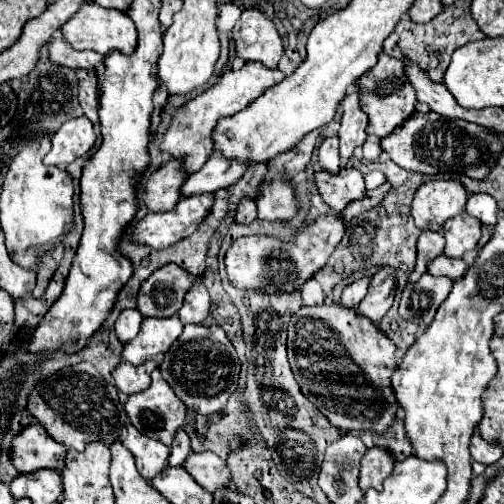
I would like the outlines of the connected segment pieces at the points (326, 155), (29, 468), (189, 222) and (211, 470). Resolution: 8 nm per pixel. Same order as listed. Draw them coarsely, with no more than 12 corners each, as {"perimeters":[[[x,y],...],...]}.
{"perimeters":[[[325,138],[319,146],[319,164],[339,174],[339,138]],[[41,424],[23,428],[11,444],[21,474],[63,472],[67,448]],[[215,194],[181,198],[169,212],[149,212],[135,242],[161,250],[191,236]],[[213,452],[191,454],[185,470],[207,492],[229,488],[231,470]]]}

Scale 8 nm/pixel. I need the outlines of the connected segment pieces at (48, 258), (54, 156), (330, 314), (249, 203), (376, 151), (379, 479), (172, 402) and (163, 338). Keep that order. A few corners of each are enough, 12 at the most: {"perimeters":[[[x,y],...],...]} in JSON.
{"perimeters":[[[55,246],[51,254],[39,258],[35,298],[47,290],[59,262],[63,260],[63,246]],[[87,116],[65,122],[43,164],[67,166],[95,144]],[[341,304],[301,308],[289,364],[345,432],[397,420],[397,346]],[[241,198],[235,222],[249,224],[257,218],[255,200]],[[367,138],[363,144],[365,160],[379,160],[383,148],[377,138]],[[369,448],[359,488],[381,490],[393,472],[393,458],[383,448]],[[159,368],[125,404],[141,434],[171,446],[187,406]],[[177,314],[145,318],[123,346],[123,360],[161,364],[181,332]]]}

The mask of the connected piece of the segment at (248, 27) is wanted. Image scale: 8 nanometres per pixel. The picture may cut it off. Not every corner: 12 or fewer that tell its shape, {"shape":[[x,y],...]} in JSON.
{"shape":[[257,6],[233,28],[237,56],[275,68],[283,42],[275,22]]}

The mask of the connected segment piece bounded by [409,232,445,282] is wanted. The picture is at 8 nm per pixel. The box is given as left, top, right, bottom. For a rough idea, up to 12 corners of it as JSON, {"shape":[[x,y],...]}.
{"shape":[[421,232],[417,264],[409,282],[419,280],[431,260],[443,254],[439,232]]}

